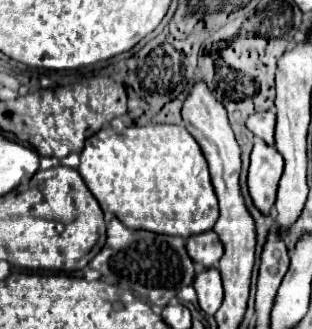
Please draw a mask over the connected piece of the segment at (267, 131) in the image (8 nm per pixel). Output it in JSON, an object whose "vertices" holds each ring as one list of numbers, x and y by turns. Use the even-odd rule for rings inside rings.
{"vertices":[[264,111,264,113,254,113,252,117,248,117,246,127,260,137,262,141,266,141,268,145,274,145,274,125,276,125,276,113,274,111]]}

